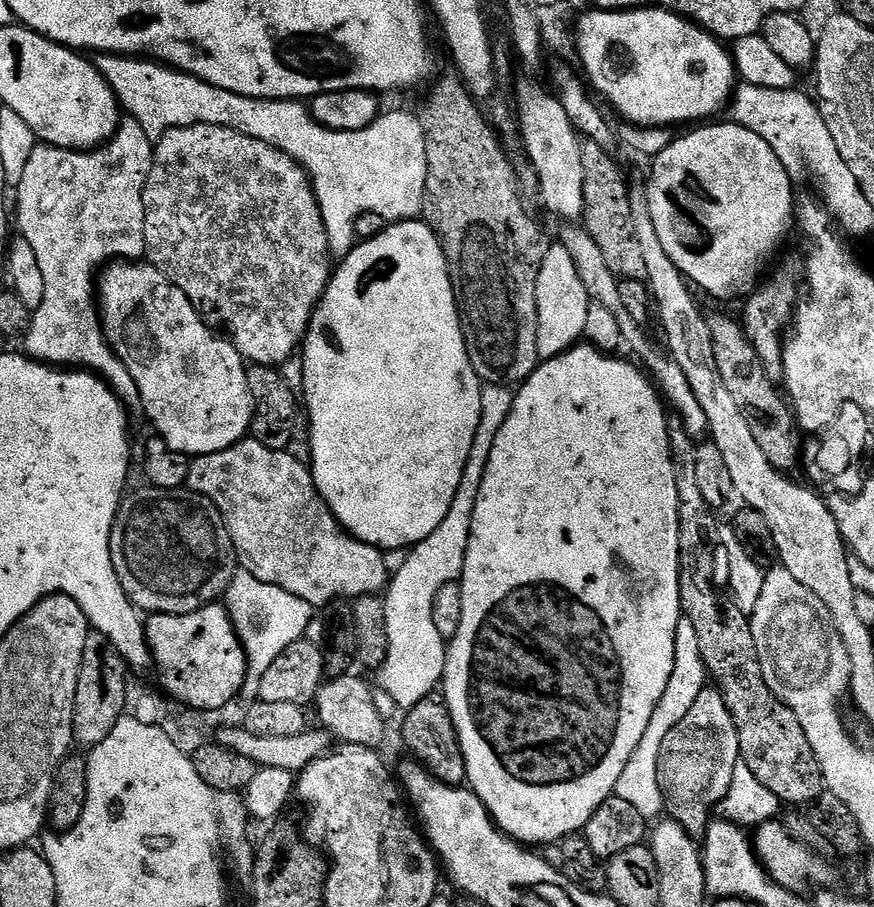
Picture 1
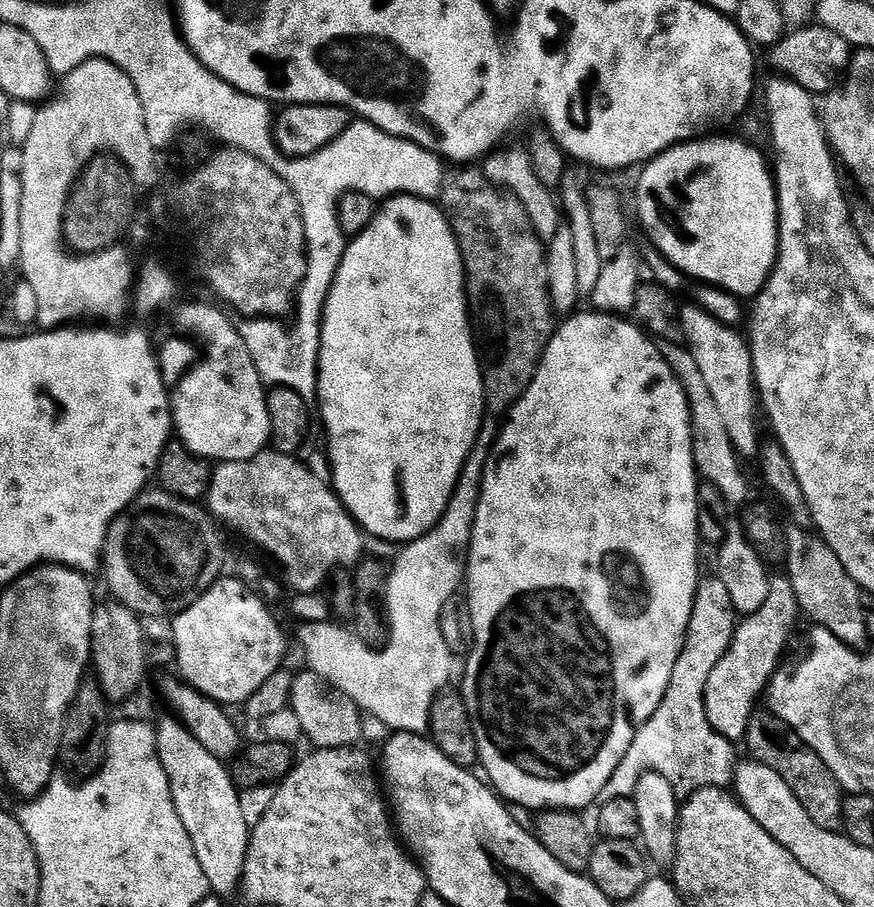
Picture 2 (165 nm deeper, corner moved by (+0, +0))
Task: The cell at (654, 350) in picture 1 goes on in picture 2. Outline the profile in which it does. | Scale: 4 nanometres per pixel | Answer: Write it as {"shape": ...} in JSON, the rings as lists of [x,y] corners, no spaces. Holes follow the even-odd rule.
{"shape":[[[665,340],[659,341],[660,352],[666,358],[666,362],[670,366],[670,370],[674,370],[674,374],[678,378],[678,382],[682,386],[682,390],[688,399],[690,406],[690,414],[692,415],[692,449],[694,450],[694,462],[696,463],[696,471],[705,481],[718,486],[718,490],[722,490],[722,498],[726,498],[729,505],[743,505],[749,499],[748,496],[748,476],[744,473],[742,457],[736,451],[734,442],[730,442],[730,433],[726,431],[726,425],[718,410],[718,406],[714,403],[714,397],[704,379],[698,361],[694,359],[694,354],[684,344],[671,344]]]}

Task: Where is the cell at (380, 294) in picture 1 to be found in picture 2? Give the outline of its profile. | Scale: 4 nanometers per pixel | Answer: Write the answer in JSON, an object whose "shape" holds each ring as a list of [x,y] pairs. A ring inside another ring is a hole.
{"shape":[[[393,196],[376,209],[376,217],[358,235],[351,237],[326,298],[324,320],[320,324],[320,371],[316,374],[316,394],[324,432],[328,435],[328,460],[332,463],[331,487],[345,510],[369,537],[389,540],[395,546],[409,544],[425,536],[442,518],[468,456],[474,450],[482,422],[486,419],[484,373],[480,367],[478,344],[470,319],[464,263],[452,227],[439,203],[417,196]]]}

